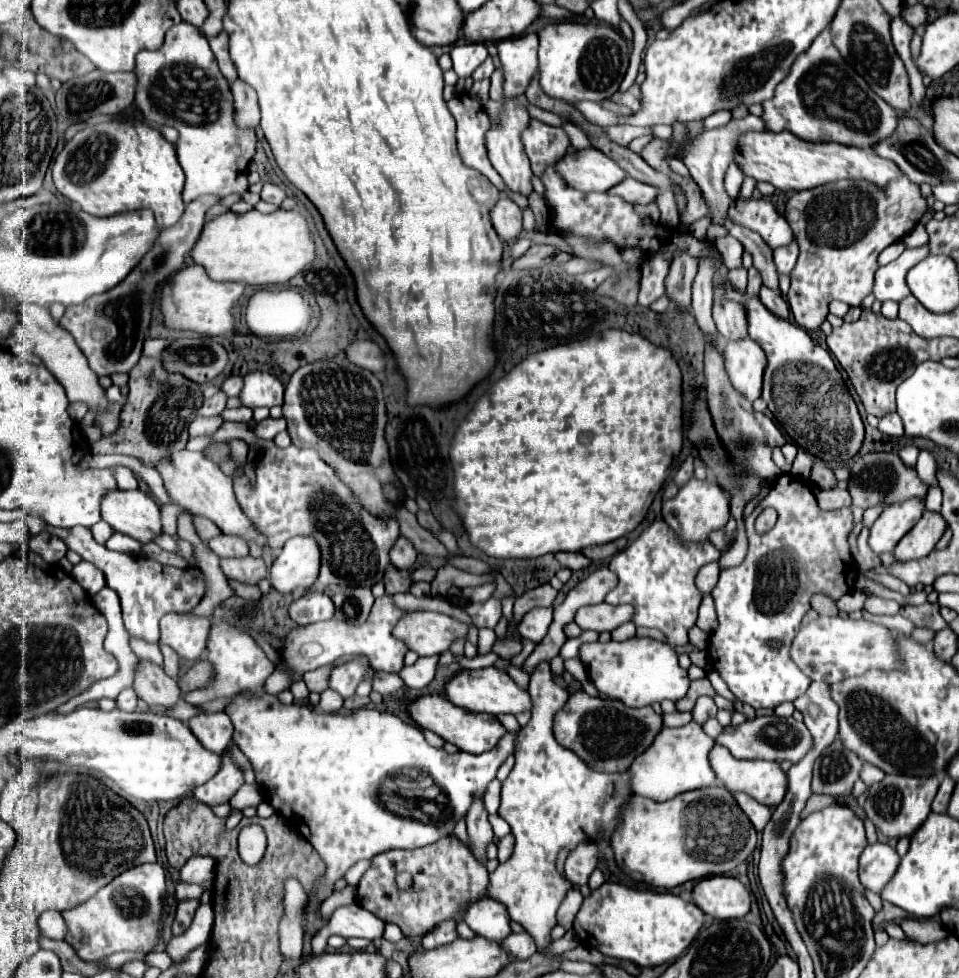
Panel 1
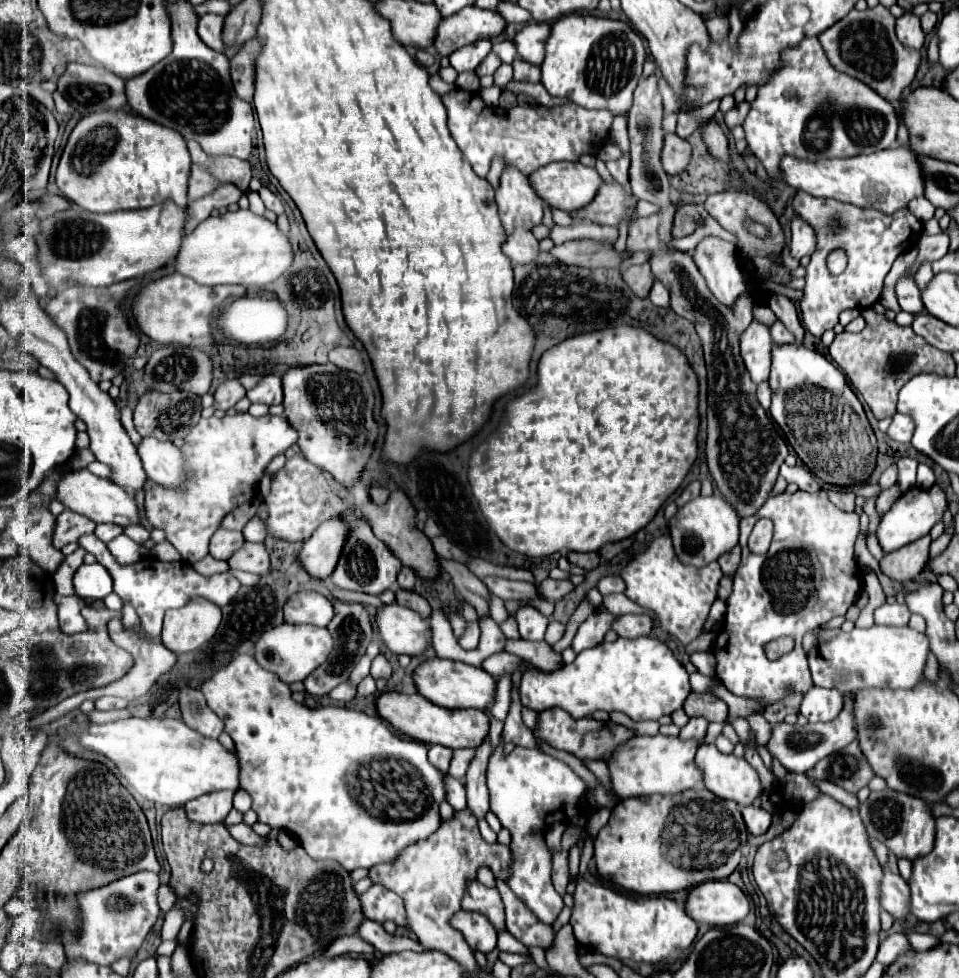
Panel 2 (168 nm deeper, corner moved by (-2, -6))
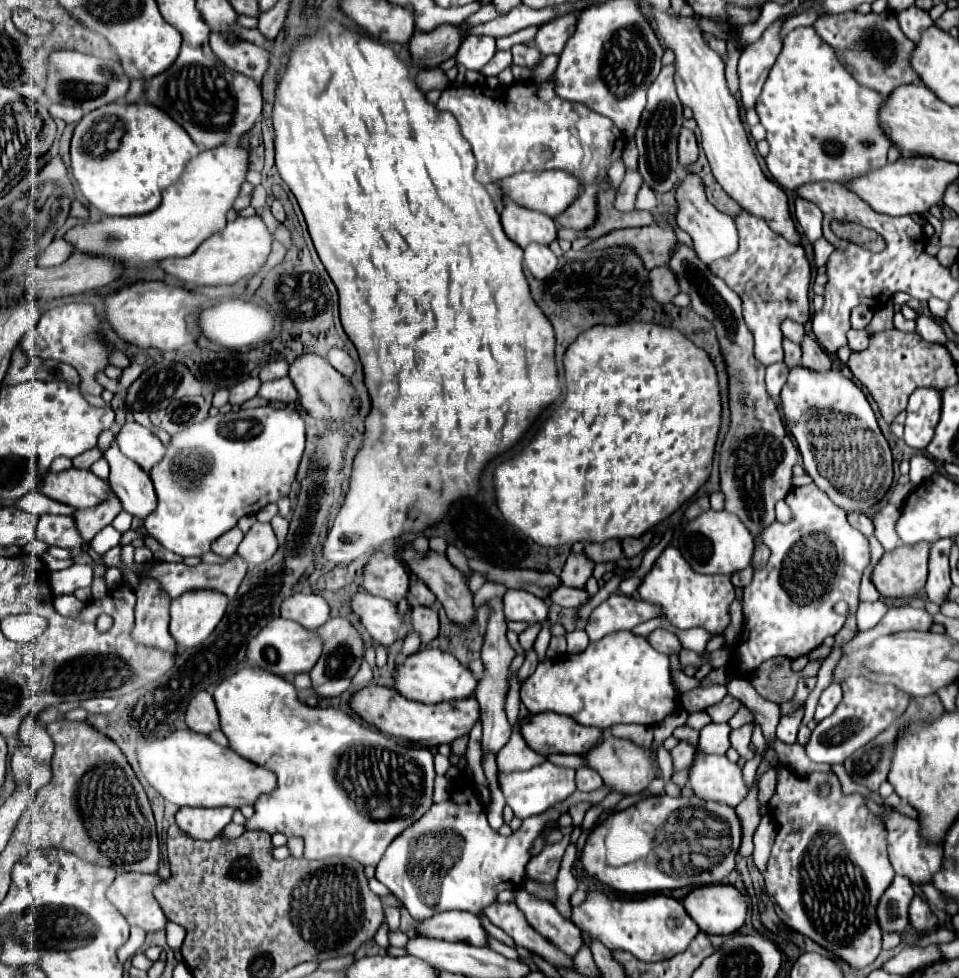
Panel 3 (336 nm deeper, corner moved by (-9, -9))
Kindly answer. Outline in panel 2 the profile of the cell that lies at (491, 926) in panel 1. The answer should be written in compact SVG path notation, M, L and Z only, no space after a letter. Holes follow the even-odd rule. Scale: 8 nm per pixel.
M458 910L450 918L450 926L464 936L464 940L468 942L468 946L472 946L472 950L476 948L488 954L496 948L496 930L494 926L490 926L490 920L478 912Z

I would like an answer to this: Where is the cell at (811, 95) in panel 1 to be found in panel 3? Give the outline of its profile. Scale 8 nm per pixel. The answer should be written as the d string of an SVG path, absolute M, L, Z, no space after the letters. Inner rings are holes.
M797 27L783 39L783 49L769 71L763 93L757 99L755 111L761 125L767 129L769 155L765 157L767 169L783 189L797 189L815 181L847 181L863 173L883 167L891 139L883 129L879 111L885 99L869 87L857 83L845 67L837 61L835 51L819 39L813 27Z

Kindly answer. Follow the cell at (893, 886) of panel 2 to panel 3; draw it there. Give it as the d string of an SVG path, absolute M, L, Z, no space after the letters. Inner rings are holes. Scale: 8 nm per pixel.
M915 895L909 905L909 923L917 931L927 931L937 925L937 917L931 913L927 901L923 901L919 895Z

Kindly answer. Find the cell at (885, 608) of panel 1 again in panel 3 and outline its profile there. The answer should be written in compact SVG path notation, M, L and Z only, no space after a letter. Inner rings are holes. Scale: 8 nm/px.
M909 605L891 607L885 613L885 617L871 631L855 635L843 647L843 653L851 651L855 647L865 647L865 645L869 645L873 639L877 639L881 635L891 635L891 633L899 633L899 631L909 631L909 629L927 631L929 625L931 625L931 615L925 609L915 609L915 607L909 607Z

